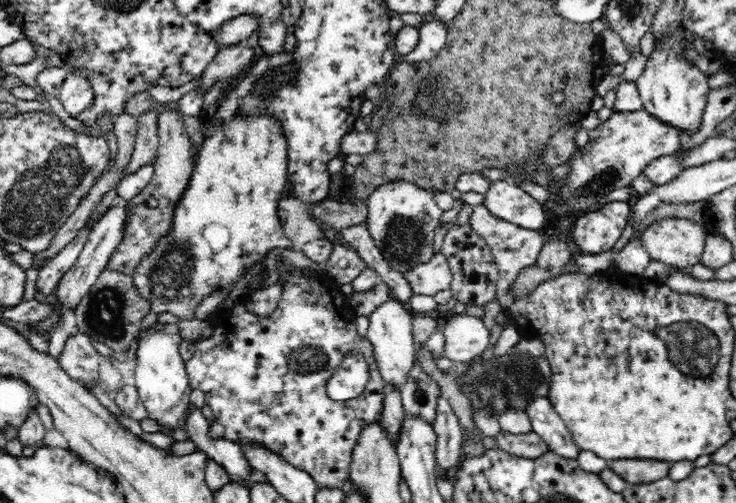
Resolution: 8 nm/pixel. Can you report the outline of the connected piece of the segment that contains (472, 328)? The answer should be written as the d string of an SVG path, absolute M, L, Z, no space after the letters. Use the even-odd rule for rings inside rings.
M448 314L441 318L445 357L468 362L480 356L488 346L489 332L480 317Z

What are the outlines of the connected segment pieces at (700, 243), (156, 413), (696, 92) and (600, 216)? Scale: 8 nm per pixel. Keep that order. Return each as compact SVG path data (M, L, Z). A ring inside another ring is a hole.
M664 218L642 232L641 244L651 260L677 268L690 268L700 263L707 237L704 227L704 221Z
M166 317L157 320L157 327L142 329L137 335L139 343L136 350L135 387L138 396L145 404L147 417L160 422L162 427L184 430L190 392L193 390L189 384L189 378L185 362L179 353L182 338L179 333L172 333L166 327Z
M683 26L676 28L670 36L655 40L654 50L649 56L642 74L635 81L643 102L643 109L664 124L677 128L679 132L694 136L700 128L710 85L705 75L696 65L682 57L681 50L686 44Z
M611 201L576 219L571 244L577 254L598 254L612 247L630 220L627 201Z

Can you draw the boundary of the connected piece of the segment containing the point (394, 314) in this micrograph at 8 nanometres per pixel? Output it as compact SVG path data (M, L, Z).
M394 298L380 304L372 314L368 315L369 327L366 337L373 345L373 353L379 371L385 384L393 384L400 389L408 382L410 370L414 366L416 348L411 323L413 317L414 313L408 309L407 305L394 300Z

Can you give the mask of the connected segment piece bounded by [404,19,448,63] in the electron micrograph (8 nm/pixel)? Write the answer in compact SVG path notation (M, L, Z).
M438 19L430 20L419 27L419 43L412 52L404 55L405 61L426 62L433 59L447 41L448 29Z

